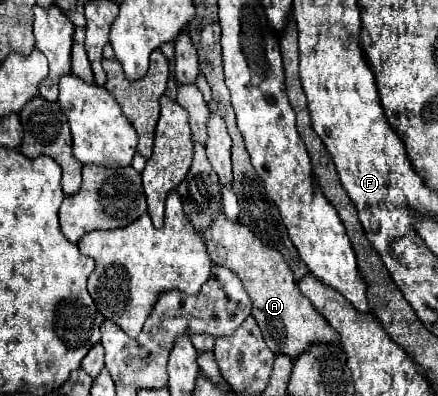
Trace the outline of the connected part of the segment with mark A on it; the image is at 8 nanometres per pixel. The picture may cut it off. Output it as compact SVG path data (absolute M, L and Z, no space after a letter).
M223 214L215 218L215 224L211 224L211 228L203 234L203 240L213 264L229 268L243 282L253 300L253 318L257 320L267 346L275 354L287 354L295 360L309 350L311 344L341 344L339 334L299 292L285 258L277 250L267 248L247 226L239 222L231 224Z

